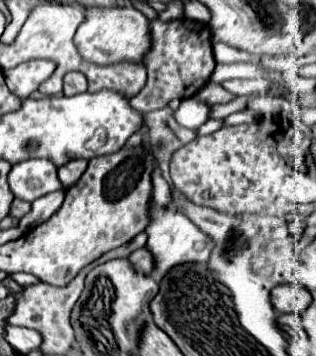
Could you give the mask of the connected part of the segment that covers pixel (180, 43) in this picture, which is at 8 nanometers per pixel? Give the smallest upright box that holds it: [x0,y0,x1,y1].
[132,19,216,113]

